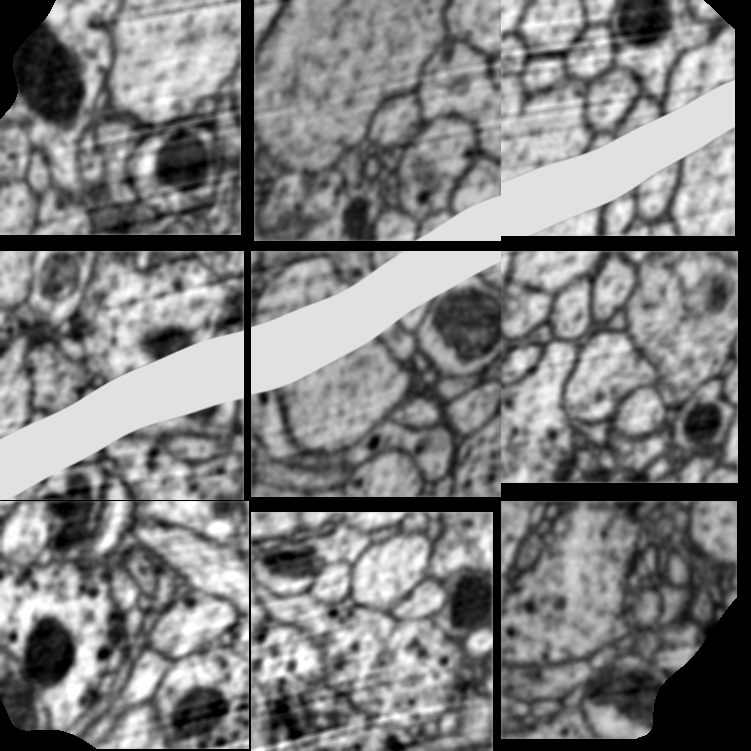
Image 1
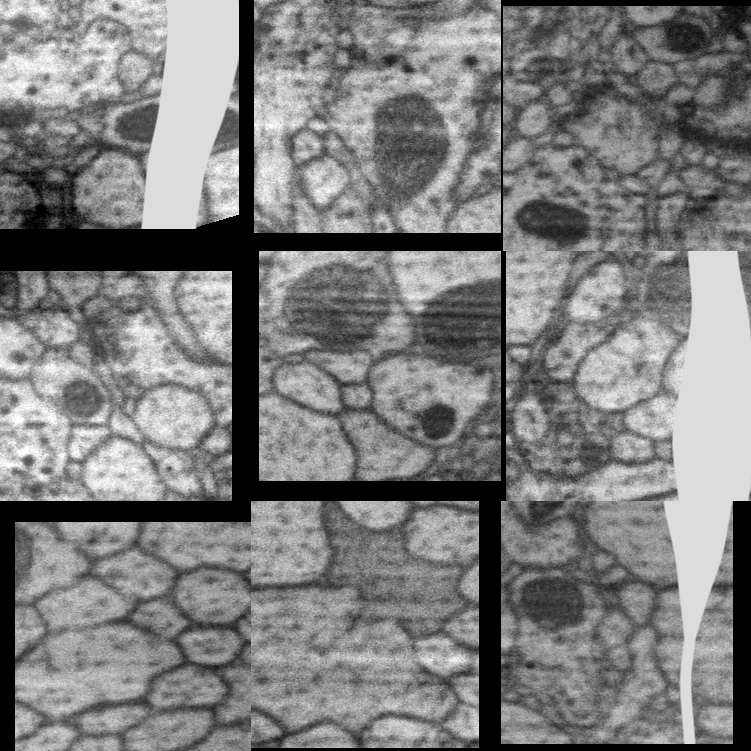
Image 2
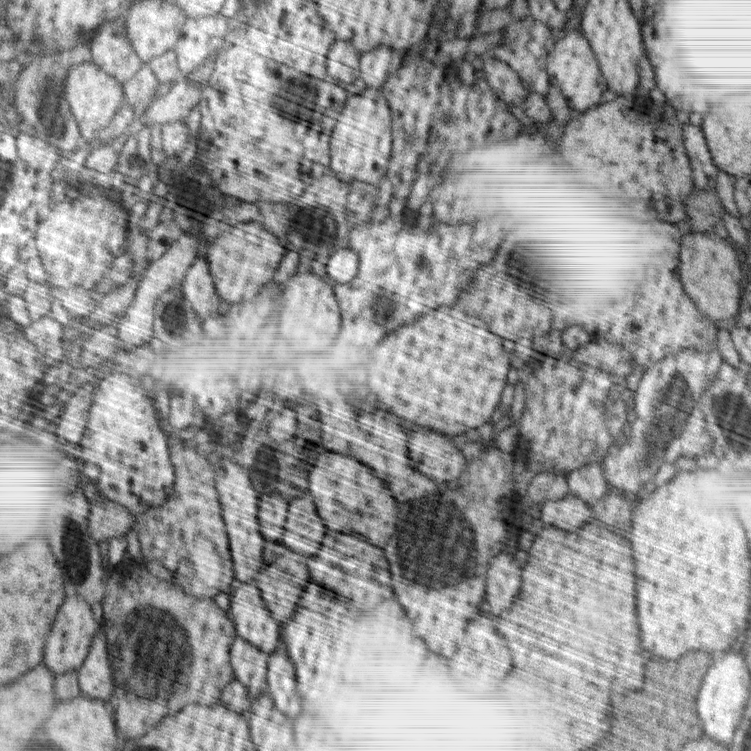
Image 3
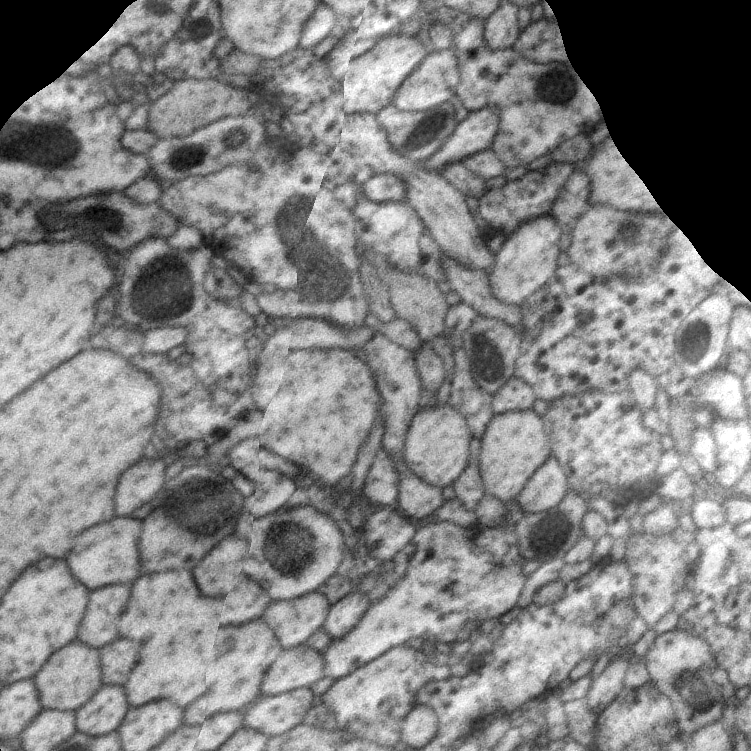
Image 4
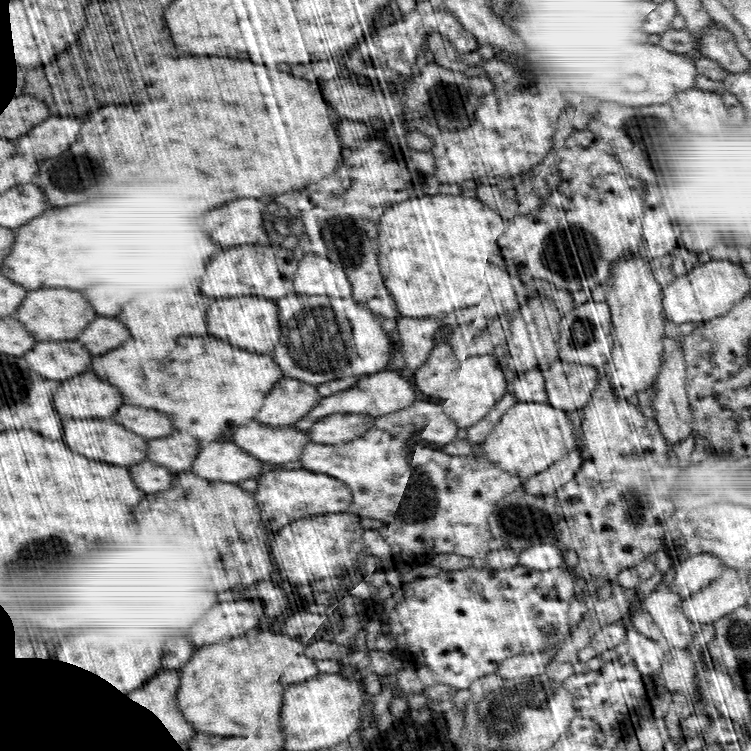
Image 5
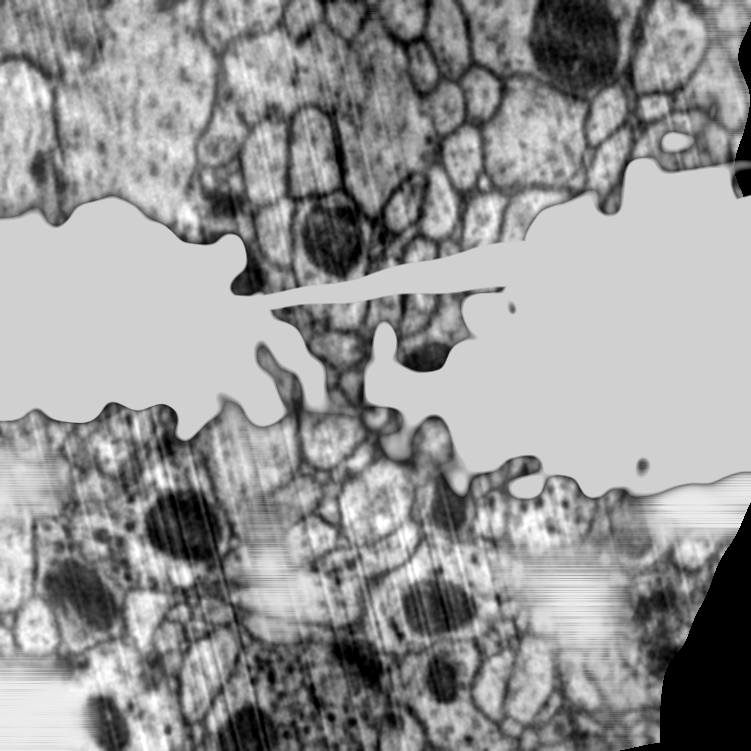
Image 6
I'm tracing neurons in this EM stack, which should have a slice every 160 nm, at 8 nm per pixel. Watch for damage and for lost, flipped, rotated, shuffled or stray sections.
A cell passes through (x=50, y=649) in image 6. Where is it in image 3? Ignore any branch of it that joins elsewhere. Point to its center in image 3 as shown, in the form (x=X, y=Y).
(x=576, y=83)

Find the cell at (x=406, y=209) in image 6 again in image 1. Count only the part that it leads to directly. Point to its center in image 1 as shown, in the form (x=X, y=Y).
(x=525, y=308)

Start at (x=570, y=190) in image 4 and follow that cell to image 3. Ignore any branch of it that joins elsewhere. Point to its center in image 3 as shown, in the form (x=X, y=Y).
(x=377, y=65)

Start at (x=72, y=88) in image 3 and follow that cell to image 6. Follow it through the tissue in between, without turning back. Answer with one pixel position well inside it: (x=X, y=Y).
(x=489, y=686)

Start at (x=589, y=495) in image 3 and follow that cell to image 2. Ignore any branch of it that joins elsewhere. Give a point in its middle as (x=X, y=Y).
(x=614, y=631)

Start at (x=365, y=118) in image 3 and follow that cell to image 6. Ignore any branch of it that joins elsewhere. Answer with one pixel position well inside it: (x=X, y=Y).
(x=206, y=666)

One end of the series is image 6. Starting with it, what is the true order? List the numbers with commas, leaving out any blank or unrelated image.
6, 5, 1, 4, 2, 3

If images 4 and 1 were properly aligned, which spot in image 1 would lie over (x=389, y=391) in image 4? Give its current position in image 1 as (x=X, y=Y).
(x=331, y=452)

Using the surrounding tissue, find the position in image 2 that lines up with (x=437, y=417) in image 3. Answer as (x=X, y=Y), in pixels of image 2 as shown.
(x=559, y=276)

